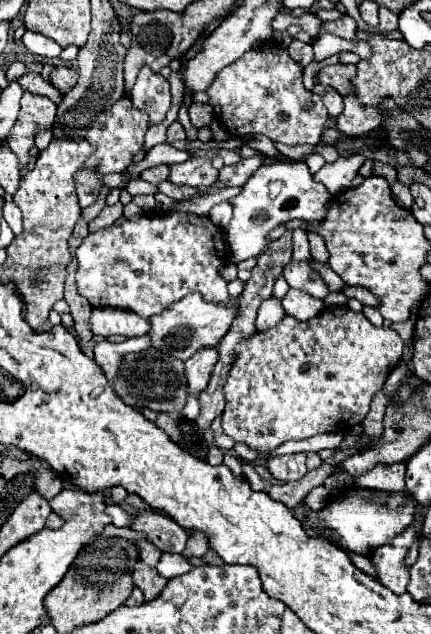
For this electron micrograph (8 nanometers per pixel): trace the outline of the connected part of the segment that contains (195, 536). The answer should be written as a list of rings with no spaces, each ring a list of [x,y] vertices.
[[[192,533],[190,539],[188,539],[188,543],[186,543],[186,547],[184,547],[184,551],[182,551],[182,555],[184,555],[186,559],[204,557],[208,549],[210,549],[210,547],[208,547],[206,535],[202,535],[202,533]]]

